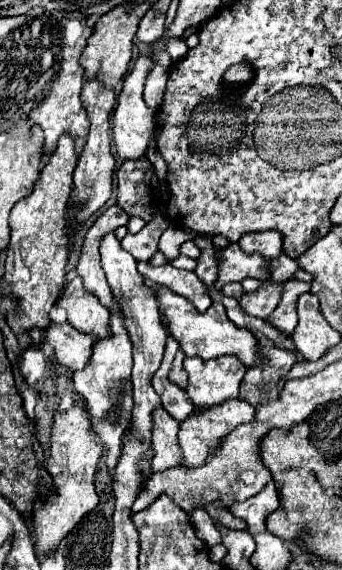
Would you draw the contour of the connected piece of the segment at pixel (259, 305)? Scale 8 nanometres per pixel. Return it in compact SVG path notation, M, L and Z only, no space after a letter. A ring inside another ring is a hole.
M265 283L257 291L243 293L239 305L243 307L243 311L247 315L269 317L271 311L275 311L275 307L277 307L277 303L281 299L281 289L283 289L281 283Z

